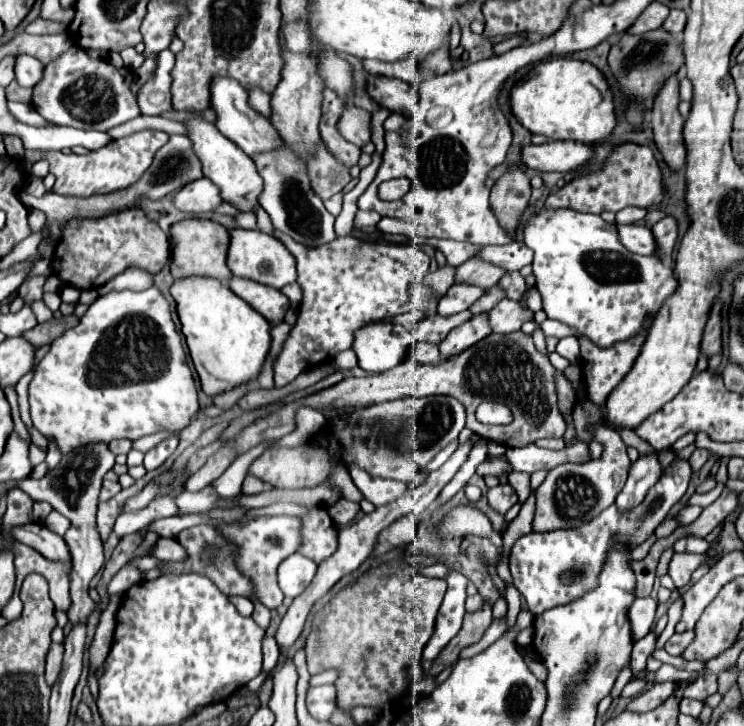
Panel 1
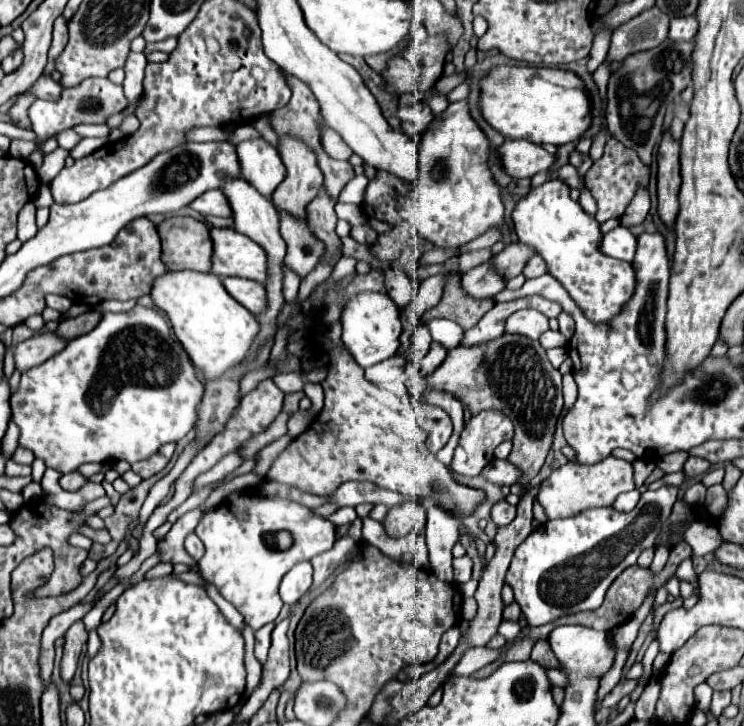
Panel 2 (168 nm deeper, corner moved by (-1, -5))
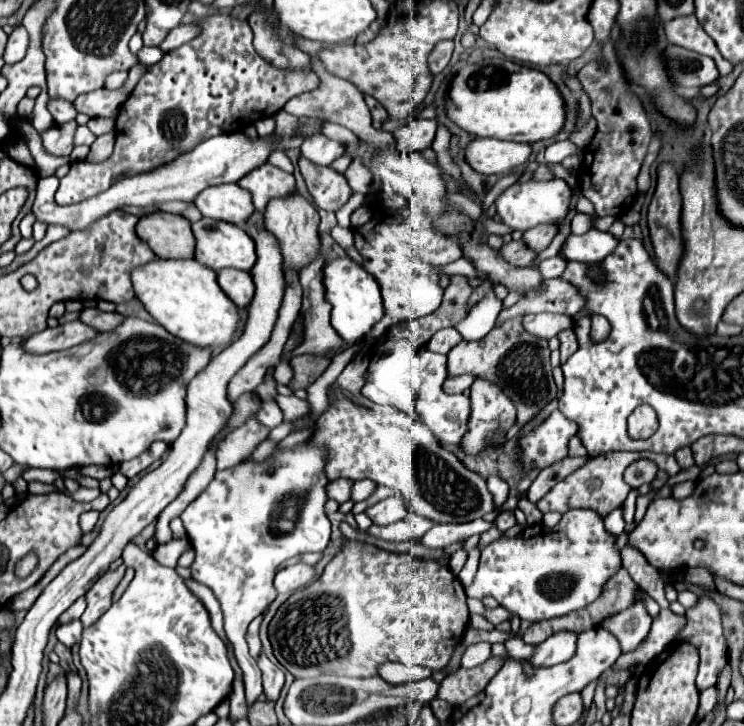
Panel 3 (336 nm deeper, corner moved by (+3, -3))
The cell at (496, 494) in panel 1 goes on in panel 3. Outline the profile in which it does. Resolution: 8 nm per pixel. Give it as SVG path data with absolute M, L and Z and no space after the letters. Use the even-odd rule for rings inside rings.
M501 510L499 514L497 514L497 518L495 518L495 522L493 522L501 532L505 532L505 530L509 530L513 524L515 524L515 516L513 516L513 512L509 512L509 510Z

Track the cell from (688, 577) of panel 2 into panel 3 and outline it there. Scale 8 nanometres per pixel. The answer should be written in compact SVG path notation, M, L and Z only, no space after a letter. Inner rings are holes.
M701 594L697 604L687 608L687 612L693 612L693 622L685 626L681 632L681 640L693 642L693 646L699 648L701 664L697 674L697 688L705 690L713 684L717 684L717 676L721 668L727 664L725 658L725 636L721 626L721 612L715 600L709 594Z

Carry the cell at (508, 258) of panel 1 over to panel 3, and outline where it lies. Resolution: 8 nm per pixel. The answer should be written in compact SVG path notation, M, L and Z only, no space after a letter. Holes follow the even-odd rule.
M553 256L553 258L547 258L547 260L541 260L539 262L539 272L543 278L557 278L561 276L561 272L565 270L565 260L561 256Z

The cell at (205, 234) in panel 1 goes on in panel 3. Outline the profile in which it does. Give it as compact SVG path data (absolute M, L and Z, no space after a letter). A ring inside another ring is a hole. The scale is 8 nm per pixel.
M153 212L139 220L137 234L161 260L189 260L195 252L191 222L177 214Z

